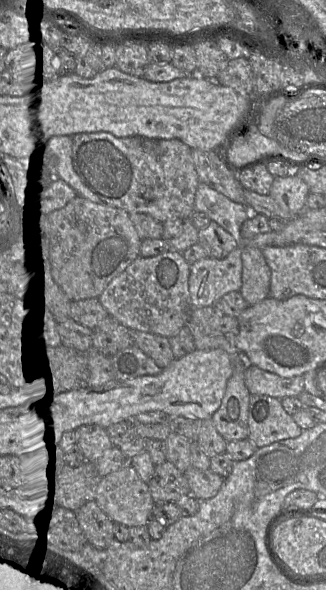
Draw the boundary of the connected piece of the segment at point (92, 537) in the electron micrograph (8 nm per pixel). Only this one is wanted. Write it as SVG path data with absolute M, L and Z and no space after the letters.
M94 499L82 505L75 513L75 517L85 534L86 543L97 548L106 548L115 539L115 523Z

